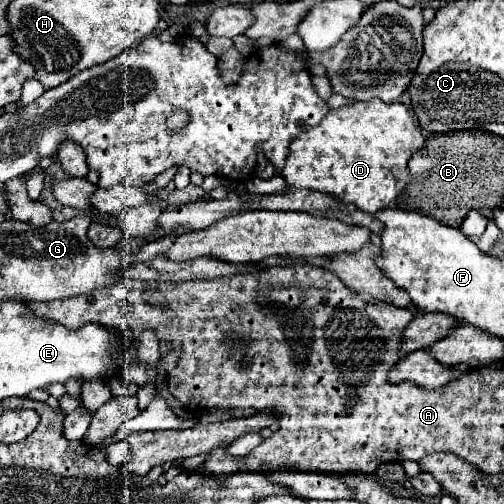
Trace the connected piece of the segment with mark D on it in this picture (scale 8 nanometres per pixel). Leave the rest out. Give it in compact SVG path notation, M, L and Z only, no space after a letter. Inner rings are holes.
M380 99L356 101L352 105L332 109L318 127L306 131L300 139L296 139L280 175L292 189L324 191L340 197L344 203L354 203L366 213L376 213L380 209L386 209L406 189L408 183L400 179L400 175L408 171L410 157L414 155L414 151L424 147L424 141L426 139L420 131L420 125L414 123L412 113L404 103L384 103Z

